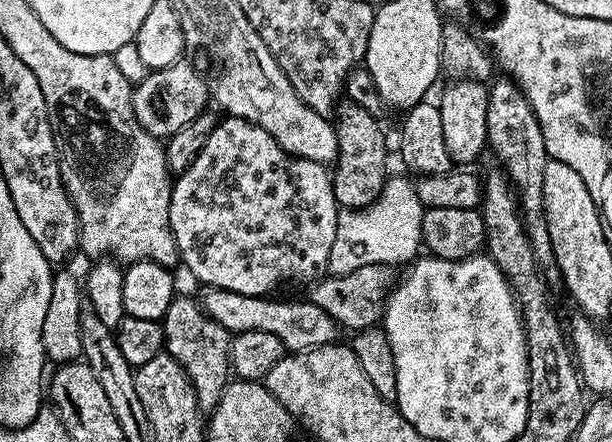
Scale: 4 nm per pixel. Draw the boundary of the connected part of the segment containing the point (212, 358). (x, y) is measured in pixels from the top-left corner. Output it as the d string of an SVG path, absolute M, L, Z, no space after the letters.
M183 296L173 299L161 321L166 353L176 358L189 376L200 411L214 410L228 382L233 378L230 356L232 331L226 330L210 318L196 299L194 302L193 299Z

